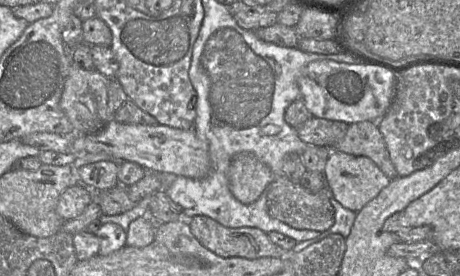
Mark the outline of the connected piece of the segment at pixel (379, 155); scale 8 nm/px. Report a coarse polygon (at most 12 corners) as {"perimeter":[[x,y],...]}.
{"perimeter":[[373,121],[350,124],[333,148],[369,157],[391,180],[398,177]]}

